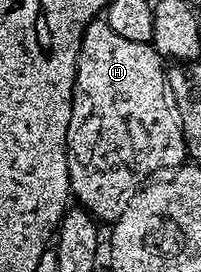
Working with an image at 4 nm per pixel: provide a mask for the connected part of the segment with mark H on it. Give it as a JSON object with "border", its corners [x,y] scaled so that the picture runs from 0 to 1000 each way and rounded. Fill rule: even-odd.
{"border":[[[463,70],[423,99],[398,147],[398,184],[378,206],[378,287],[358,309],[358,404],[348,408],[348,452],[338,456],[338,673],[353,721],[373,735],[383,724],[398,735],[383,743],[433,768],[478,801],[483,816],[522,820],[517,813],[537,813],[532,820],[557,820],[592,798],[602,765],[642,713],[701,691],[761,643],[791,640],[776,636],[791,621],[851,629],[920,603],[920,592],[915,471],[886,408],[886,379],[866,364],[866,335],[846,335],[821,213],[801,210],[796,191],[751,158],[731,151],[667,158],[667,143],[622,143],[612,129],[587,129],[587,114],[567,114],[537,96],[532,74]]]}

